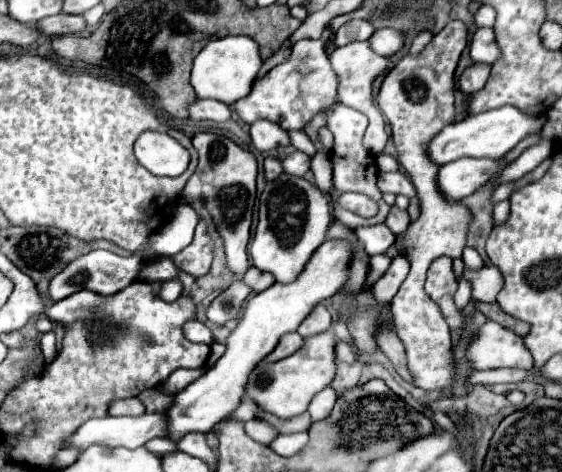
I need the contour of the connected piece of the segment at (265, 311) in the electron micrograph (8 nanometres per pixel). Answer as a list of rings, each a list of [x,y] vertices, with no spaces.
[[[326,240],[322,248],[318,248],[318,252],[310,256],[302,274],[294,282],[272,284],[264,292],[252,296],[244,306],[244,314],[240,318],[238,328],[226,340],[224,356],[216,362],[214,368],[206,370],[196,382],[178,392],[174,396],[172,406],[164,412],[168,420],[166,438],[178,442],[190,432],[208,432],[210,428],[214,428],[214,424],[230,416],[244,396],[246,376],[266,354],[272,352],[280,336],[296,332],[300,322],[312,312],[316,304],[326,302],[330,296],[334,296],[334,292],[342,288],[342,284],[346,282],[348,260],[350,248],[346,248],[346,244]]]

